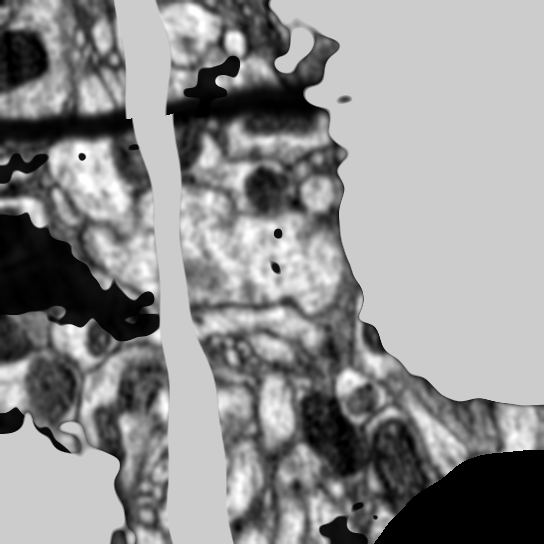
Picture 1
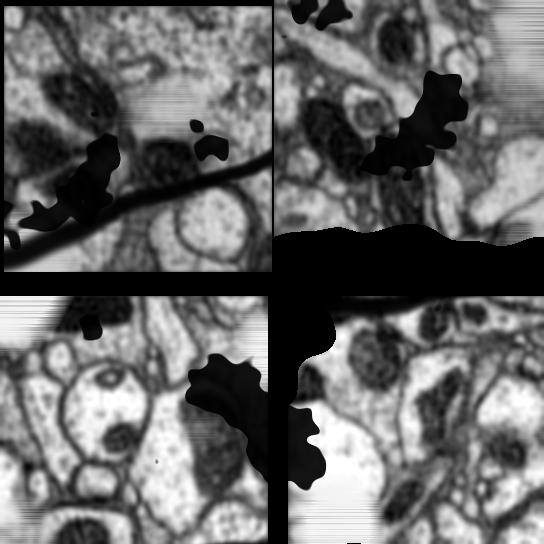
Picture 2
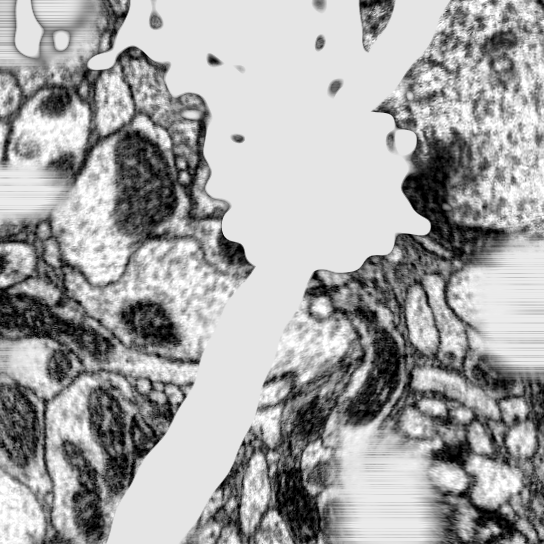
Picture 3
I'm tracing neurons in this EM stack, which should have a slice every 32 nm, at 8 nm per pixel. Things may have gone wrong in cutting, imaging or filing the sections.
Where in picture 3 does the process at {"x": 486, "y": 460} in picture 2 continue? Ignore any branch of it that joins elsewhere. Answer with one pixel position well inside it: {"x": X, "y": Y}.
{"x": 211, "y": 533}

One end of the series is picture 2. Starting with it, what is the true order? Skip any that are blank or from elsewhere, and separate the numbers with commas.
2, 1, 3

